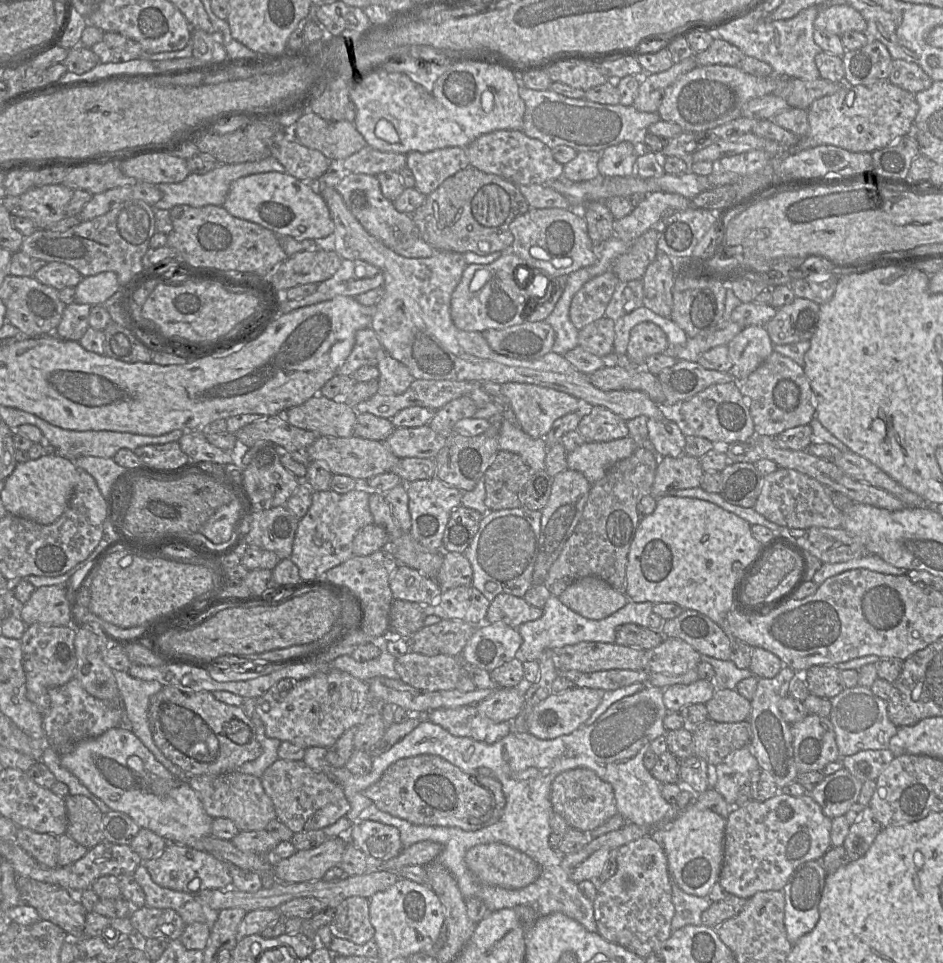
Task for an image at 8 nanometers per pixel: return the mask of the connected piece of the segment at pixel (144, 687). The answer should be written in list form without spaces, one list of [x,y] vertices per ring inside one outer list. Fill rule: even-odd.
[[[117,670],[113,673],[125,707],[125,719],[131,725],[133,733],[170,773],[188,781],[192,776],[187,775],[162,753],[155,744],[150,730],[148,719],[150,699],[163,688],[163,685],[158,681],[145,681],[132,677],[128,672]]]

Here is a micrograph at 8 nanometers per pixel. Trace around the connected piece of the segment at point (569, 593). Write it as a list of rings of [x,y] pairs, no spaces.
[[[596,576],[583,577],[573,582],[560,594],[559,599],[574,612],[592,620],[610,616],[629,601],[626,595]]]

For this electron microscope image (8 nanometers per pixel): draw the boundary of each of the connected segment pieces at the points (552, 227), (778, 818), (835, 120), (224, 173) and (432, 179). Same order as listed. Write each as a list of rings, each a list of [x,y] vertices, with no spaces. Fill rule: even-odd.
[[[530,208],[515,218],[509,229],[514,237],[510,250],[526,262],[528,270],[541,272],[551,281],[596,262],[593,242],[588,235],[584,217],[573,208]]]
[[[778,794],[764,802],[752,800],[742,807],[734,807],[726,819],[724,857],[718,881],[732,895],[749,899],[762,891],[784,888],[793,871],[802,863],[821,860],[831,846],[832,819],[825,816],[811,795],[793,797]]]
[[[890,81],[872,85],[845,86],[839,91],[816,99],[808,108],[809,131],[800,137],[789,153],[820,145],[833,145],[851,152],[873,152],[887,147],[900,137],[912,134],[919,111],[915,94]]]
[[[273,156],[266,159],[245,162],[239,164],[218,164],[213,170],[205,174],[190,173],[186,179],[178,183],[155,184],[162,191],[163,197],[153,207],[155,209],[171,210],[178,205],[189,205],[200,208],[206,205],[223,206],[229,192],[231,184],[244,176],[266,173],[266,172],[286,173],[286,168]]]
[[[462,147],[436,149],[428,153],[410,152],[406,162],[414,175],[415,187],[425,196],[469,165],[466,150]]]

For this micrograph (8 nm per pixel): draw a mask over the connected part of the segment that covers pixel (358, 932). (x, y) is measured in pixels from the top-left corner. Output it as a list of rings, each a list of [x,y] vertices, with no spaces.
[[[353,896],[336,907],[336,915],[330,925],[334,937],[363,945],[374,939],[375,930],[370,920],[368,898]]]

